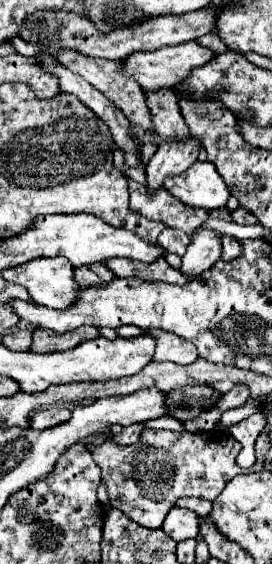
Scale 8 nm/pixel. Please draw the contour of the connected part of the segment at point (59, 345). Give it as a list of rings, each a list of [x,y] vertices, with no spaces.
[[[37,327],[33,333],[33,345],[31,349],[37,353],[53,353],[53,351],[67,351],[73,349],[75,345],[79,345],[81,341],[87,339],[97,339],[99,337],[99,329],[97,327],[79,327],[77,331],[65,331],[65,333],[57,333],[57,331],[49,331],[49,329],[41,329]]]

